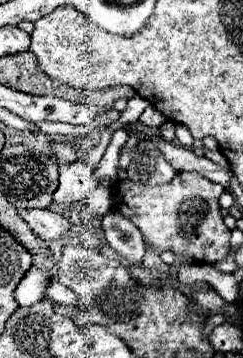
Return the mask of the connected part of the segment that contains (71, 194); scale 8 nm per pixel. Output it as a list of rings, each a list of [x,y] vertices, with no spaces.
[[[83,161],[65,163],[59,167],[59,187],[53,195],[55,203],[77,203],[91,195],[97,187],[97,177]]]

